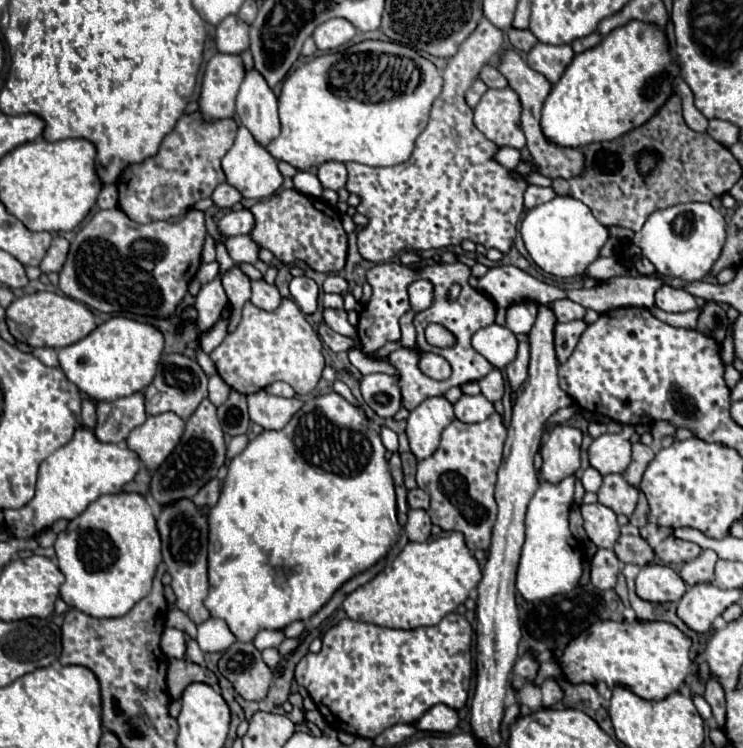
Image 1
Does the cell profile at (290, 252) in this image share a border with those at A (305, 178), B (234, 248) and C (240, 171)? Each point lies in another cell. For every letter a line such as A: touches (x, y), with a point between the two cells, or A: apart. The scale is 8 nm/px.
A: touches (306, 194)
B: touches (254, 241)
C: touches (271, 195)

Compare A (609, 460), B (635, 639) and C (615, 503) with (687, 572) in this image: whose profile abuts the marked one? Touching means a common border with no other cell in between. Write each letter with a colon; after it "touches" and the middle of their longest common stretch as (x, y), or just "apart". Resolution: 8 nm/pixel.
A: apart
B: apart
C: apart

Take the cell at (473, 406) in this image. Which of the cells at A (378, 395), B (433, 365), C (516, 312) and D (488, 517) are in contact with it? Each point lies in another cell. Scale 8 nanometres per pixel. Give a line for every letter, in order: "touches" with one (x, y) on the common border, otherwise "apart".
A: apart
B: apart
C: apart
D: touches (477, 421)

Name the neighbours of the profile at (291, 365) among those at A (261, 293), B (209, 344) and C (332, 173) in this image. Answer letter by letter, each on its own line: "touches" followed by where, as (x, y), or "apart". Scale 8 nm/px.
A: touches (265, 309)
B: touches (218, 344)
C: apart

